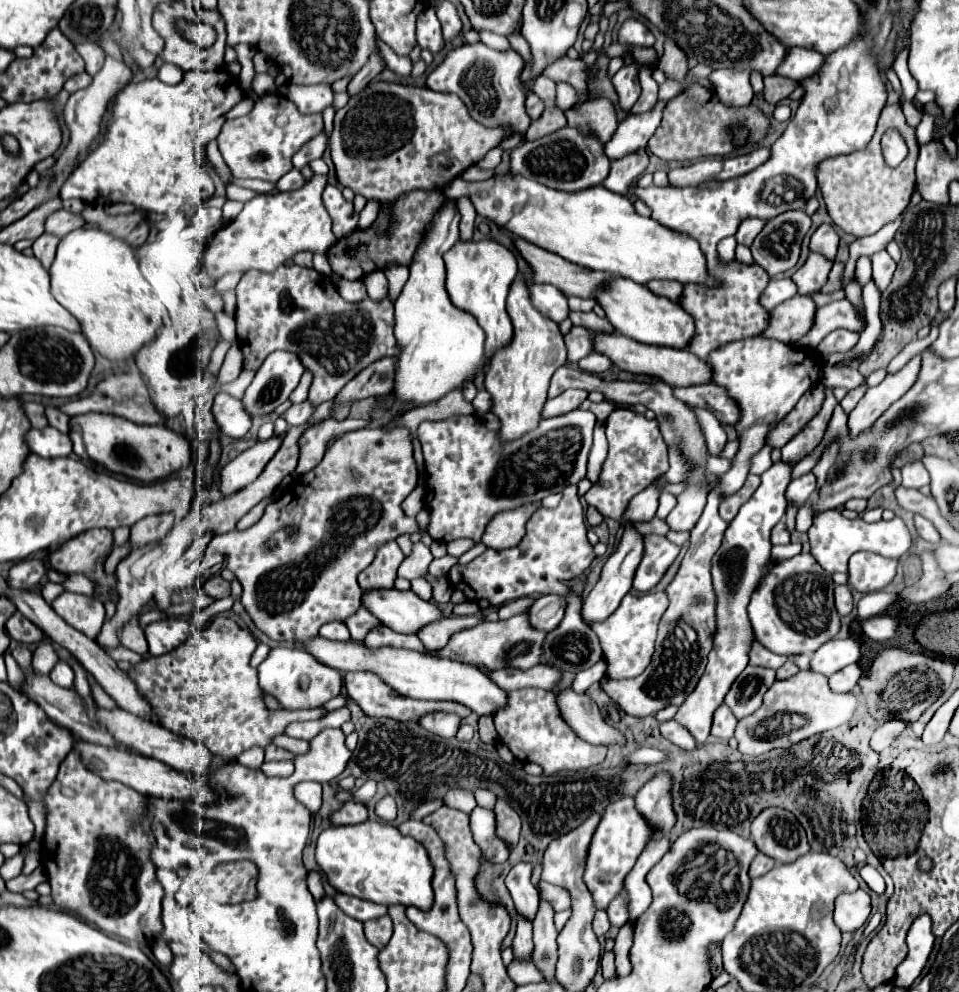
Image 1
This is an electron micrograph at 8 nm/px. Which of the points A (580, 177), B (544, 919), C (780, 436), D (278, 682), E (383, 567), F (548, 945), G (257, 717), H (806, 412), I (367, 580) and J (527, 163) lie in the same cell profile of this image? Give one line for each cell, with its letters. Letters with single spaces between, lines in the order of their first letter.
A J
B F
C H
D
E I
G

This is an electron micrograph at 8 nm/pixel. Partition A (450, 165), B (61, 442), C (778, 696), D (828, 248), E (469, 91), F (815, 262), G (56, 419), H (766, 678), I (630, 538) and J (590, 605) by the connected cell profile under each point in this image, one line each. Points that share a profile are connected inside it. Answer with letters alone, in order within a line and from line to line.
A
B
C
D
E
F
G
H
I J

